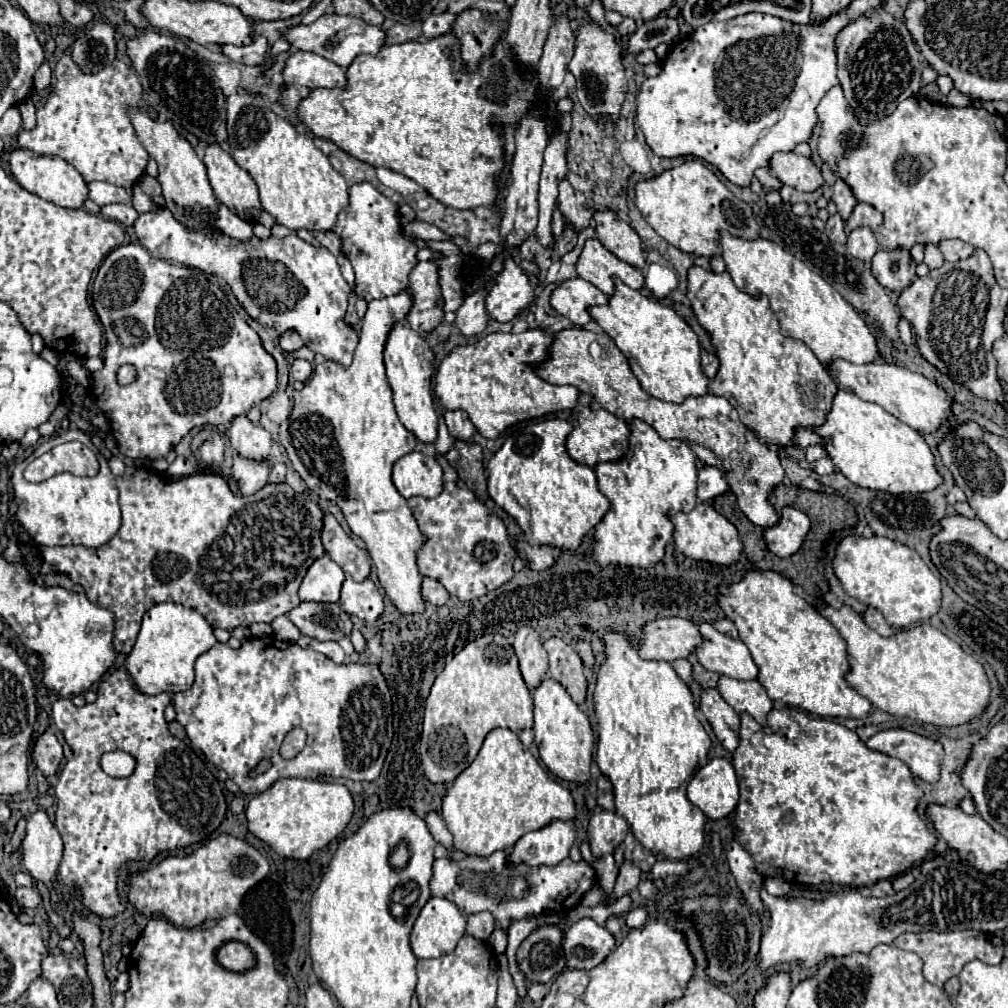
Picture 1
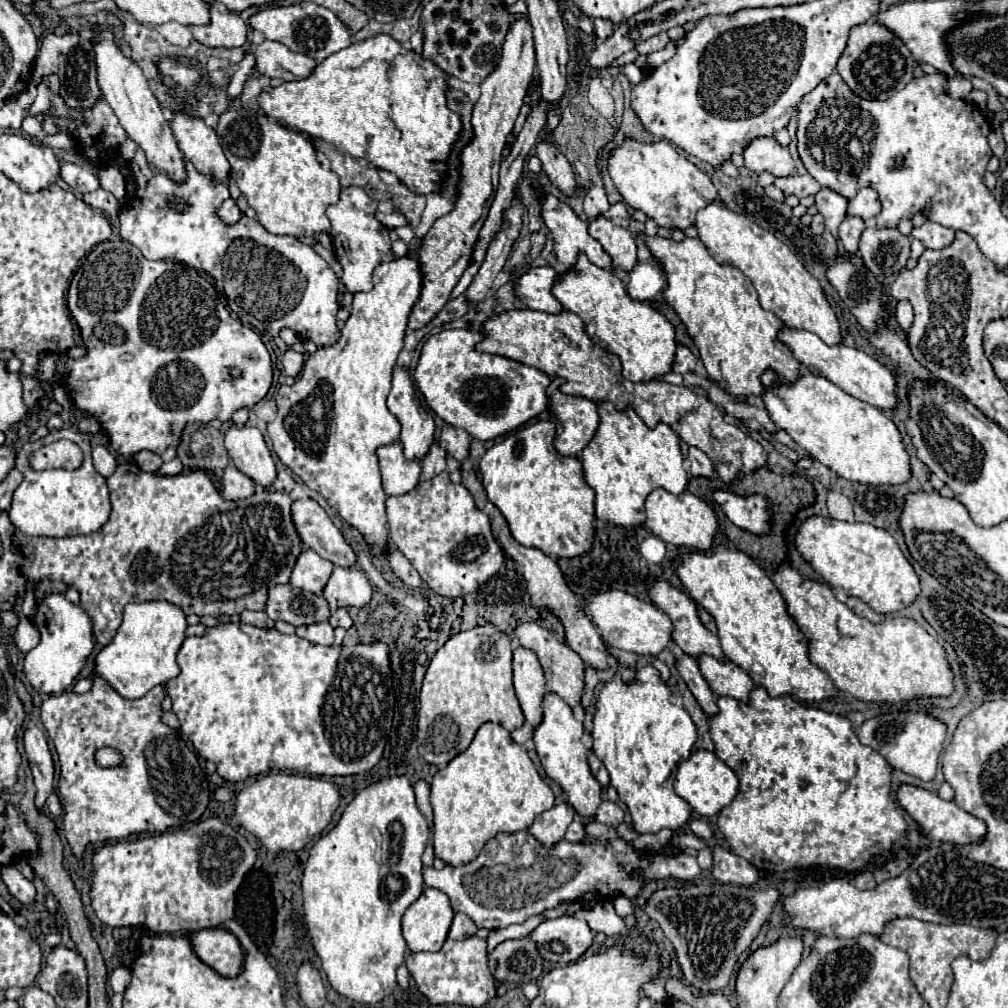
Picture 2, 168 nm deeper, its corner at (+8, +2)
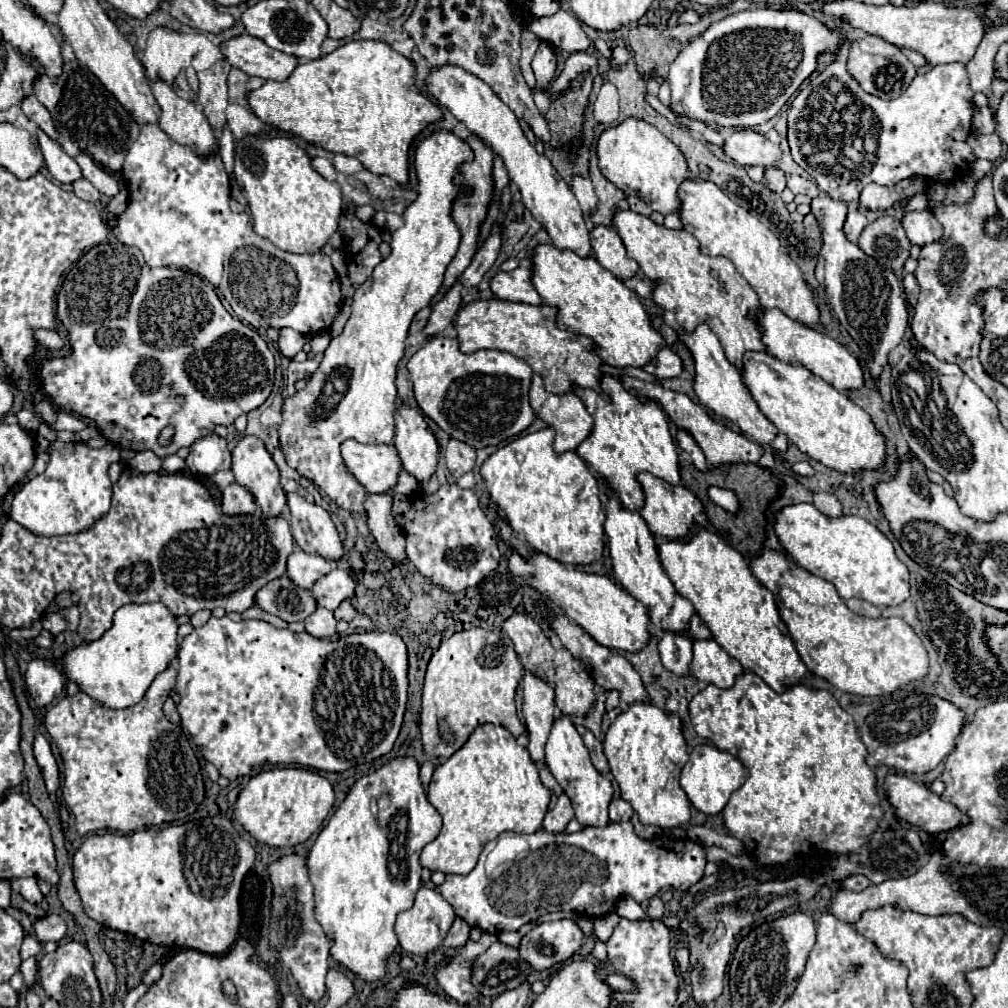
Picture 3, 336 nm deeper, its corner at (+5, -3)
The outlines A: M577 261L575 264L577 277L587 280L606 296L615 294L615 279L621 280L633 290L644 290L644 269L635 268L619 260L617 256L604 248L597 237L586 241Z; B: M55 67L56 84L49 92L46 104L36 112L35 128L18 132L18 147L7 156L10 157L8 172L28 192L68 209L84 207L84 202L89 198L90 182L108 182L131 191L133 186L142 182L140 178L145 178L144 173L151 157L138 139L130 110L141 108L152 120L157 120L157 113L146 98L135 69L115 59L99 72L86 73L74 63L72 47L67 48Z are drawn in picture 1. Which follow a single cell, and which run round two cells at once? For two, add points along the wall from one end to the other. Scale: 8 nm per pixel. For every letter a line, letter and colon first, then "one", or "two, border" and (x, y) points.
A: one
B: two, border (18, 147), (31, 149), (46, 155), (59, 155), (87, 183)

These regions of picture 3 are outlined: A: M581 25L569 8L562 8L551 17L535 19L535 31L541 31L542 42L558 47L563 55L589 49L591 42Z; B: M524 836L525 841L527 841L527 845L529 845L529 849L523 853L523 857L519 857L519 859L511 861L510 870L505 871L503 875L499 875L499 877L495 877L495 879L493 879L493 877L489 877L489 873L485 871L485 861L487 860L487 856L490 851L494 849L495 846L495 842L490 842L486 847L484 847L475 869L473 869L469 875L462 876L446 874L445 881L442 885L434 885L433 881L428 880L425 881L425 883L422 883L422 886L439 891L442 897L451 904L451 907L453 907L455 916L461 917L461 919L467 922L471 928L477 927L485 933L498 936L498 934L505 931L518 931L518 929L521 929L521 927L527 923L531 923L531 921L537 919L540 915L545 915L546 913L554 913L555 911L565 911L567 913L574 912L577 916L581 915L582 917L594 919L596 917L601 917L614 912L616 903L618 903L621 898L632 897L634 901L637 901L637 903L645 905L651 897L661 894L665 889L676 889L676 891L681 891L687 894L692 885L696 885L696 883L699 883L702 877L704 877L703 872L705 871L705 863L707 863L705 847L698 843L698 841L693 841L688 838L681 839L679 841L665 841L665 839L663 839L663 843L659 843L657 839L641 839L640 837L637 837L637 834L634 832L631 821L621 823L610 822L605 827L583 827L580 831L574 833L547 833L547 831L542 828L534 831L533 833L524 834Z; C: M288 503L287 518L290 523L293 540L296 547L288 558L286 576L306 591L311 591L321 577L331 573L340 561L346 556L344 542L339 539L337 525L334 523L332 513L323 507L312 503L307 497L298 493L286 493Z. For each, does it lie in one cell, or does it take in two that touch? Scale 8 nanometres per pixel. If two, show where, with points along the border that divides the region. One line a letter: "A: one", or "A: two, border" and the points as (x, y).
A: one
B: one
C: two, border (296, 547), (311, 554), (323, 556), (335, 564)

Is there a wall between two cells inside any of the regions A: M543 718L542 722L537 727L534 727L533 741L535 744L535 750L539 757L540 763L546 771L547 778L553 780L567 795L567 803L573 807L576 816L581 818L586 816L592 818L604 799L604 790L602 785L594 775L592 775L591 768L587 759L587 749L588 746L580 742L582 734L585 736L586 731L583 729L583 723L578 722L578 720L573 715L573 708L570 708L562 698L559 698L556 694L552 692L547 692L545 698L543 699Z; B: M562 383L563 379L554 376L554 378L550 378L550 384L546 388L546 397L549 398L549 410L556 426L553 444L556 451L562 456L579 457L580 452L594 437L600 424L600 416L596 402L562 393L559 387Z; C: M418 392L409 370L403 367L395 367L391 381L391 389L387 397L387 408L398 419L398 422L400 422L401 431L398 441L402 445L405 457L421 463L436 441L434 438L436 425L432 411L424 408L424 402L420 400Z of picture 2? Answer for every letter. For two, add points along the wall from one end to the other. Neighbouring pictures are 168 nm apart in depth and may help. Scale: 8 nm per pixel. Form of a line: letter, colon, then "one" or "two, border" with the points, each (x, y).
A: one
B: one
C: one

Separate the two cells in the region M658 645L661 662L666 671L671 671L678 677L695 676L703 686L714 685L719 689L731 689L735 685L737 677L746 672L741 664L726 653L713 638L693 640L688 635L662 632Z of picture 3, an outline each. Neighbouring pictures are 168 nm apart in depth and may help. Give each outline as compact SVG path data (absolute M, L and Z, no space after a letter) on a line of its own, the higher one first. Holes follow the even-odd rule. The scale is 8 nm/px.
M662 632L658 651L666 671L678 677L692 676L693 642L693 638L688 635Z
M713 638L696 639L692 648L691 673L703 686L714 685L719 689L731 689L737 677L746 672Z

